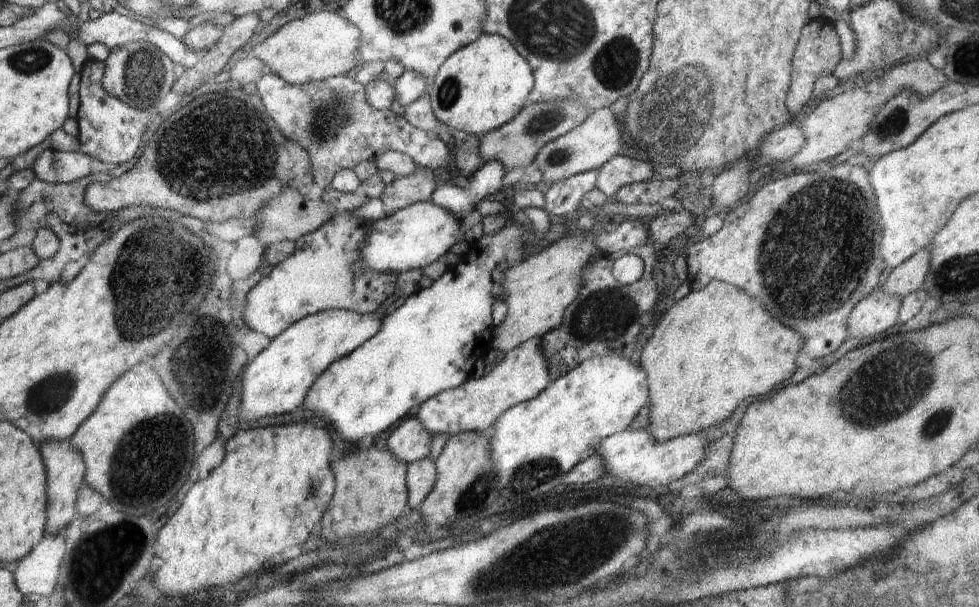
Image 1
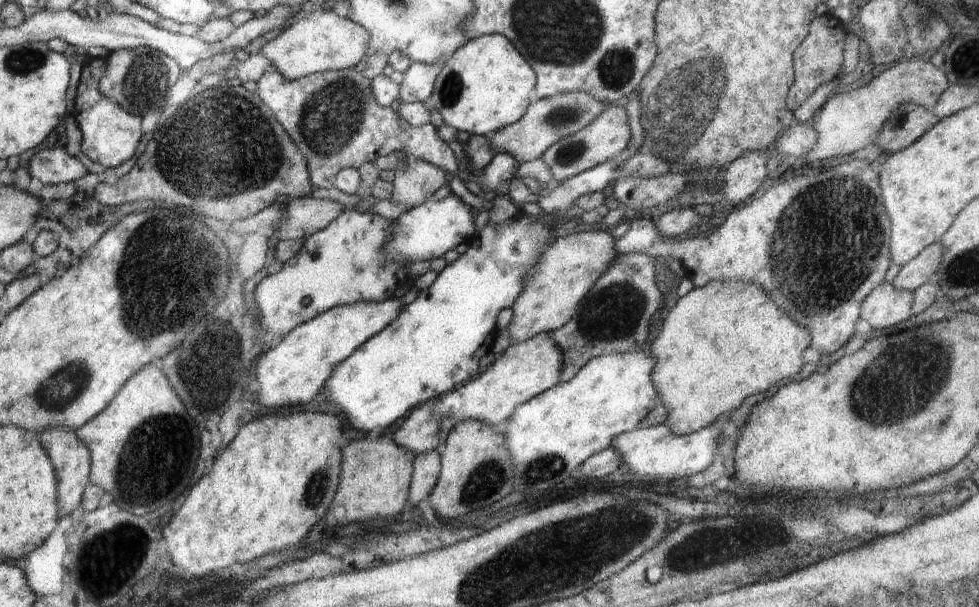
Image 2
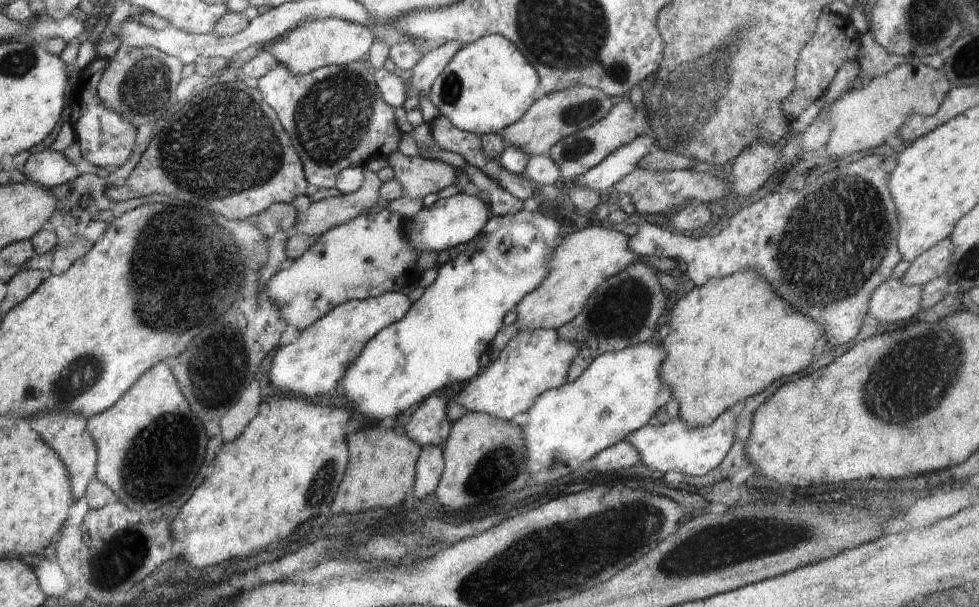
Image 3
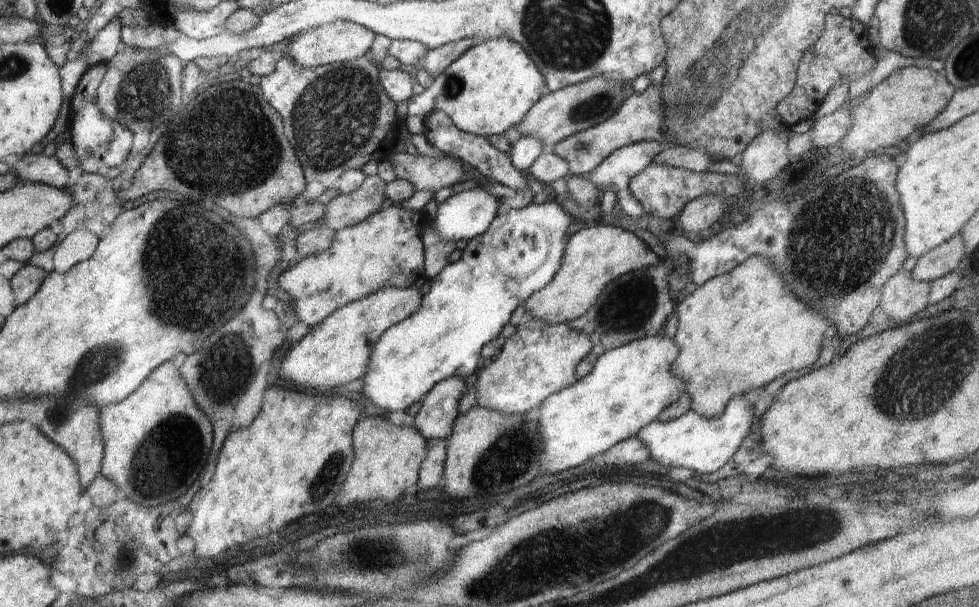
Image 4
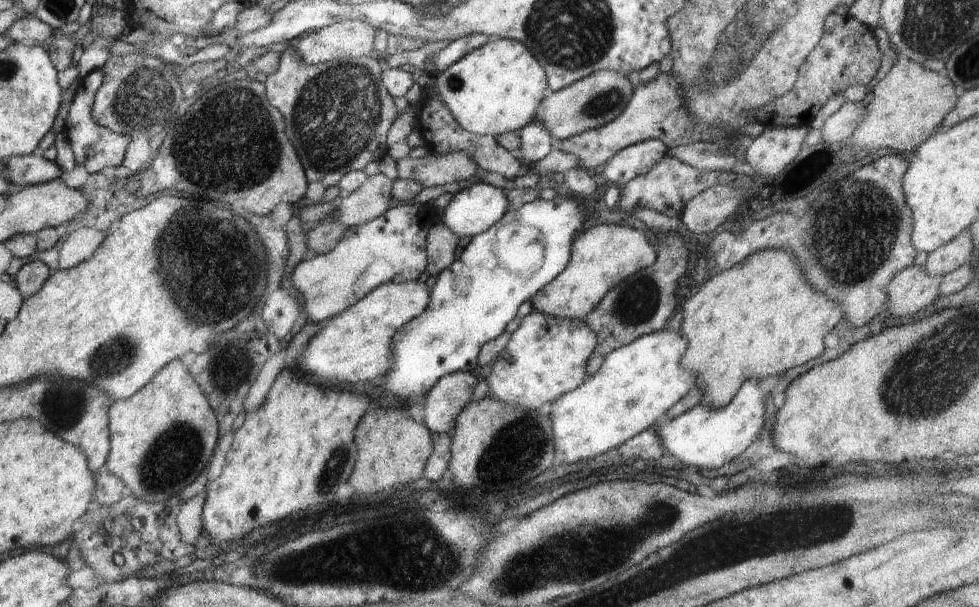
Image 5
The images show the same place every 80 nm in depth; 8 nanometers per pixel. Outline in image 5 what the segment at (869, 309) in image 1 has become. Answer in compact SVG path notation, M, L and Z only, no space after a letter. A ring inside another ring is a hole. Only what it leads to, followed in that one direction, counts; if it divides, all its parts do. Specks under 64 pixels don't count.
M912 264L897 272L887 288L888 310L892 316L912 316L939 296L944 275L931 275L924 266Z

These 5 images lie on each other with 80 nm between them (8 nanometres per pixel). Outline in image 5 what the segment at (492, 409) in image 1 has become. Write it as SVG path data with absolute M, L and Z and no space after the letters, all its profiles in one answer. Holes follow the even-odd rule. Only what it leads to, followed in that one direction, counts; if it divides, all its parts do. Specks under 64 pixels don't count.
M533 310L521 321L520 327L511 334L504 354L493 364L490 377L487 378L488 397L524 410L540 410L548 415L552 403L564 393L578 388L588 378L586 367L591 354L595 352L597 334L584 321L553 317L540 311Z

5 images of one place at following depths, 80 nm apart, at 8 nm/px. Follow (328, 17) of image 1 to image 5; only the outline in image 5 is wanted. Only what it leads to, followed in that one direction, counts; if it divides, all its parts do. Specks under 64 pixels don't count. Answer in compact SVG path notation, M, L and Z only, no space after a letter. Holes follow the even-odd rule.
M343 20L303 35L295 44L306 64L338 61L346 57L370 56L375 28L361 20Z

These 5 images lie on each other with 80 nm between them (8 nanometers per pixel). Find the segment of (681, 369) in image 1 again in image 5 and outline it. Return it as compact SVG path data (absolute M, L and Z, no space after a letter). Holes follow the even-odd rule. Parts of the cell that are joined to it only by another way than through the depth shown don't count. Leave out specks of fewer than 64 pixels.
M782 248L756 251L729 269L714 274L686 300L682 311L684 320L679 330L688 347L681 363L697 372L696 386L705 392L702 404L715 409L730 404L744 382L752 377L763 380L822 356L826 348L824 337L845 316L845 310L834 299L816 292L804 280L796 258Z

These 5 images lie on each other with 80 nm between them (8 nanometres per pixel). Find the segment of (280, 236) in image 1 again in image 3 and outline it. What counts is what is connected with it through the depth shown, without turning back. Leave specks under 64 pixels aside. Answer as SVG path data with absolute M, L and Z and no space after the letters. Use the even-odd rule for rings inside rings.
M363 169L363 183L352 194L333 196L312 203L304 213L297 212L297 232L303 235L321 235L338 225L345 225L362 213L380 205L382 182L374 171Z

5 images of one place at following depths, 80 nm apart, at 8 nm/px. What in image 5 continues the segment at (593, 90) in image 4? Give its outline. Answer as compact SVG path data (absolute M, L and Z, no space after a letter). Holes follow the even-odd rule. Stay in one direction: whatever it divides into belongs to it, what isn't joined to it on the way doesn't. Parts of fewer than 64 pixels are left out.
M612 69L593 72L559 91L549 91L538 107L535 120L540 121L552 136L567 139L618 118L627 107L633 90L632 83L622 73Z

